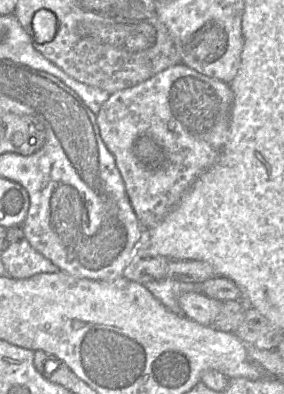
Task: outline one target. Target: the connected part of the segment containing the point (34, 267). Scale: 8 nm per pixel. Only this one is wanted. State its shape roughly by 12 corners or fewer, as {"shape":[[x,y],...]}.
{"shape":[[27,240],[1,253],[16,279],[60,271]]}

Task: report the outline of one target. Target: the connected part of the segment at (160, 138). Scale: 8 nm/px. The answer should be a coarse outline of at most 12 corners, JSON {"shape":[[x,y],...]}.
{"shape":[[178,64],[96,115],[156,227],[218,162],[228,83]]}

